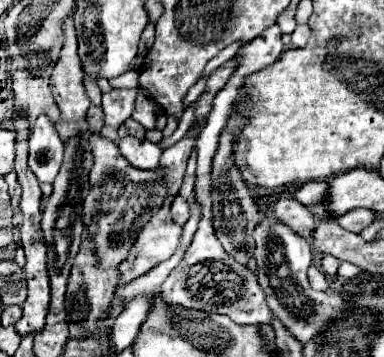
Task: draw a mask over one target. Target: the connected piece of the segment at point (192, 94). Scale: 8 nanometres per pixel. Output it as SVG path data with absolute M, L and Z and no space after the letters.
M210 75L200 78L187 92L184 98L184 106L187 108L191 105L191 101L196 101L199 95L205 91L205 87Z

